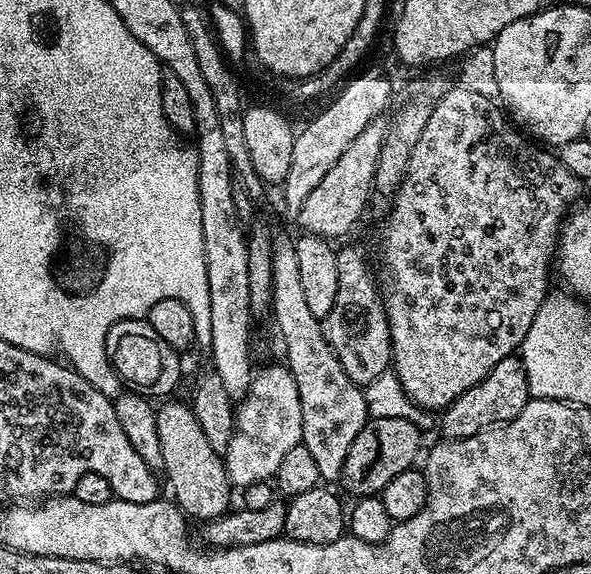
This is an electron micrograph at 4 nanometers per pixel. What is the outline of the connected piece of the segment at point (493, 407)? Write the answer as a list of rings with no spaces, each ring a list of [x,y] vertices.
[[[517,355],[504,358],[492,366],[492,370],[472,390],[460,394],[456,402],[447,406],[440,416],[441,435],[448,440],[459,440],[460,438],[472,438],[472,434],[483,432],[486,428],[492,428],[495,424],[506,424],[531,399],[528,390],[528,378],[524,374],[524,366]]]

